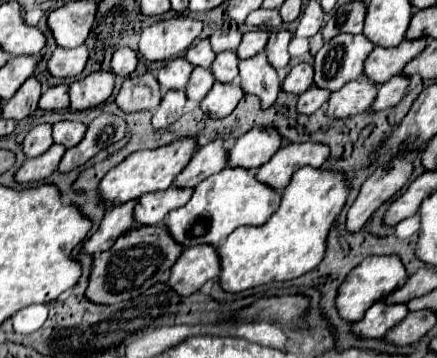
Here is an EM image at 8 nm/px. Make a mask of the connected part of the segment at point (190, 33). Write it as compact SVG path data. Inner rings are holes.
M190 17L158 21L146 27L138 41L138 51L148 61L166 61L184 53L200 35L202 23Z

